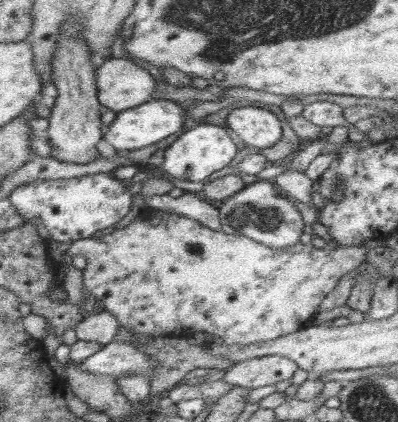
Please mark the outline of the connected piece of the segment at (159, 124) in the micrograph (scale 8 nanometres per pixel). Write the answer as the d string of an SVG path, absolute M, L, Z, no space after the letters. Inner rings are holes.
M151 98L142 105L116 113L115 119L108 125L109 130L105 132L104 139L119 153L131 155L132 151L161 142L163 138L181 130L185 118L187 118L185 105L171 100Z

